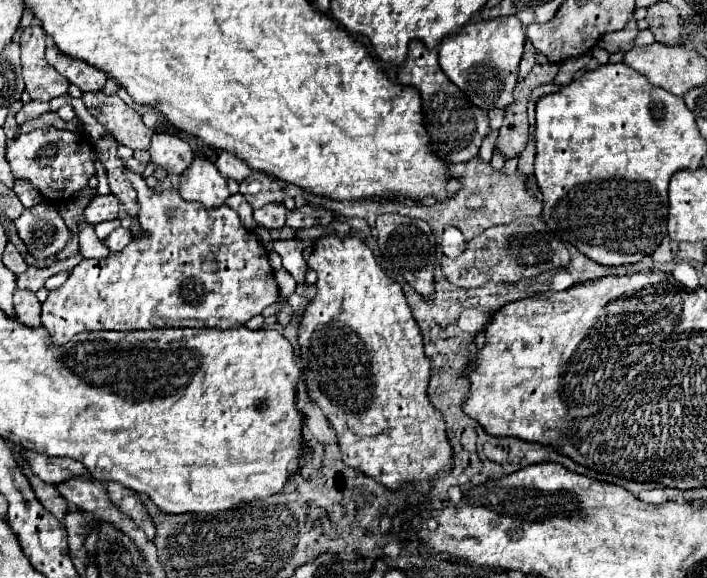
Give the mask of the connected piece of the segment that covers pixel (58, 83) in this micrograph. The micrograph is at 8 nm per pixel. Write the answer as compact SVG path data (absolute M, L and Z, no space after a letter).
M31 24L29 28L23 30L21 34L21 66L23 66L23 80L25 80L25 90L29 92L31 100L41 100L49 102L55 96L67 94L69 82L45 60L45 32L39 24Z

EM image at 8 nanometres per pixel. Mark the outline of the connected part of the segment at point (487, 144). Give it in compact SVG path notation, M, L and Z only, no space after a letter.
M491 132L491 134L483 140L483 144L481 144L479 158L483 158L485 162L489 162L489 160L491 160L491 156L493 156L493 142L495 142L495 136L497 136L497 132Z

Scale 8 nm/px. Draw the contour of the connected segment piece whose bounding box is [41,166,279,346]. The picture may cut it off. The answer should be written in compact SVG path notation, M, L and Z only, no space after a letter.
M123 168L125 176L131 180L133 188L137 190L137 200L139 200L139 224L141 224L141 230L145 232L145 236L141 238L133 238L127 248L119 250L119 252L113 252L109 258L103 258L103 260L89 260L85 258L67 278L67 282L49 292L47 300L43 302L43 312L41 312L41 324L47 328L47 332L51 334L51 342L53 344L65 344L67 340L71 340L71 336L79 334L79 332L85 332L85 330L151 330L151 328L235 328L235 326L243 326L247 320L251 320L253 316L261 314L269 304L273 304L277 298L279 298L279 286L273 278L273 268L269 264L269 254L267 250L257 242L255 234L249 232L247 228L241 226L239 222L239 216L229 208L229 206L219 206L219 208L203 208L203 204L197 204L197 202L191 202L191 200L183 200L179 196L179 190L163 190L163 192L153 192L145 180L133 172L131 168Z

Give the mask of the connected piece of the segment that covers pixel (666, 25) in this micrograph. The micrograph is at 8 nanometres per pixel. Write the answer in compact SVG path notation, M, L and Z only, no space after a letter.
M657 2L651 8L647 8L649 30L653 32L657 42L665 42L669 46L681 46L681 18L677 10L667 2Z

